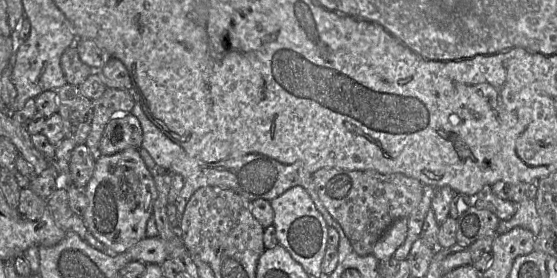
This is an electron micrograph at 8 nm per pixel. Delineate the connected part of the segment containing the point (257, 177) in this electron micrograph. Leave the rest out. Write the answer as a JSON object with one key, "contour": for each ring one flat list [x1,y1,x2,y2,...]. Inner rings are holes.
{"contour":[[136,101,131,113,139,120,139,123,142,128,142,146,147,152,150,154,151,158,154,160,156,168,162,171,176,173,183,177,184,186,180,192,180,195,175,203,177,207,177,217,180,219,183,216,186,205,190,200,191,196,201,187,206,186,218,186,224,189,230,189,240,196,248,199,249,201,253,201,256,199,266,199,271,201,272,199,280,196,288,189,294,186,302,186,309,194,311,199,313,200,317,210,324,215,330,215,329,212,324,207,323,203,320,200,320,197,317,193,316,187,313,182,312,174,305,170,302,163,297,161,292,164,284,164,273,158,257,154,250,153,240,157,231,157,225,160,221,160,214,163,205,163,199,159,195,159,188,155,186,151,180,147,177,143,172,141,157,125,156,123,148,116,146,113,142,103,140,101]]}

